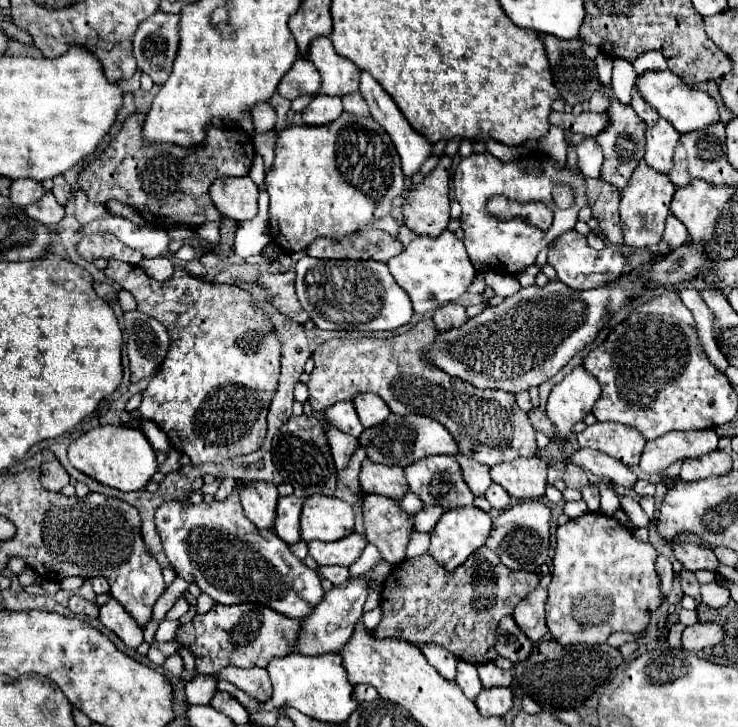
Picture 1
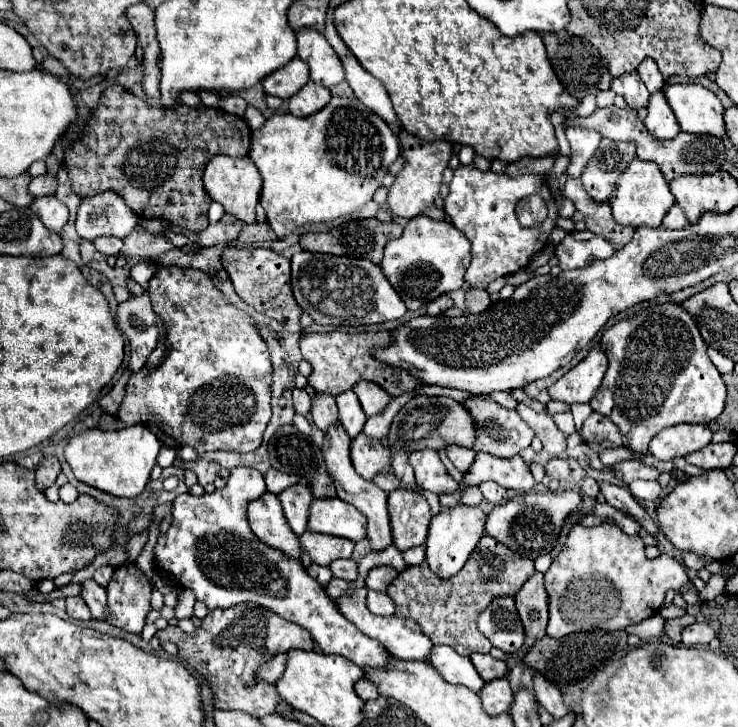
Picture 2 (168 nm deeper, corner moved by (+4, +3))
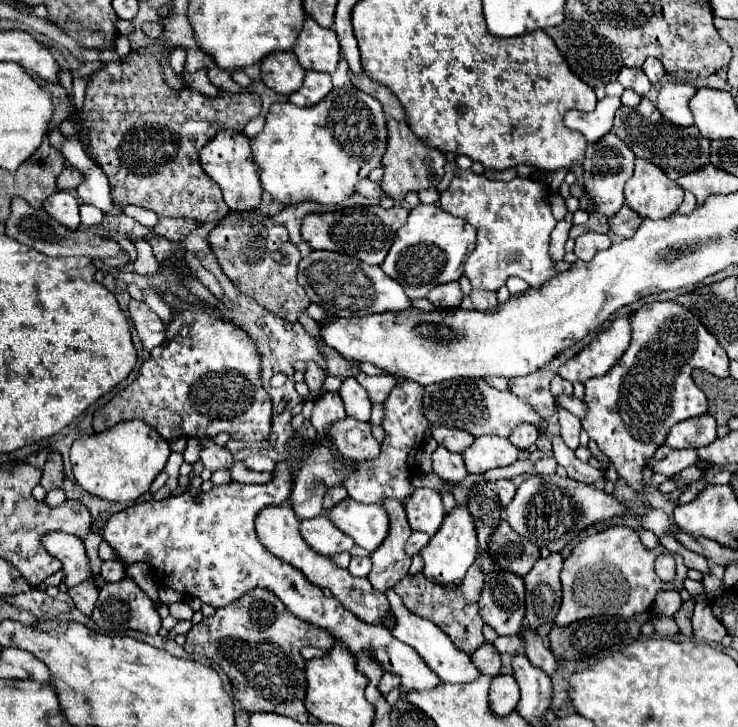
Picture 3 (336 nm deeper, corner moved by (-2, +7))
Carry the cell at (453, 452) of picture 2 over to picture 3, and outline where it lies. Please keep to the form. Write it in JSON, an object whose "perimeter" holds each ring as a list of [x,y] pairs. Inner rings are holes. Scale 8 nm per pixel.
{"perimeter":[[[432,425],[432,437],[440,445],[450,449],[452,453],[464,453],[464,449],[470,445],[470,441],[474,441],[474,437],[470,433],[466,433],[464,429],[446,427],[446,425]]]}

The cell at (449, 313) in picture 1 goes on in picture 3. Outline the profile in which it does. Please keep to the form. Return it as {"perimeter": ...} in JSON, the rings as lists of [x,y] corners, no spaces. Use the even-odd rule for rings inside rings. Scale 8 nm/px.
{"perimeter":[[[454,281],[454,283],[444,283],[444,285],[434,287],[434,289],[426,295],[426,299],[428,299],[434,307],[456,309],[456,307],[460,307],[460,303],[462,303],[462,291],[460,291],[458,281]]]}

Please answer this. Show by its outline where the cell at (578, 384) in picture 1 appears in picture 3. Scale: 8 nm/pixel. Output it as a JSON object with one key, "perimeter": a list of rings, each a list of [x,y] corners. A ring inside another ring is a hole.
{"perimeter":[[[630,315],[616,317],[606,331],[602,331],[594,341],[590,341],[582,351],[570,357],[562,367],[560,375],[568,381],[584,383],[590,377],[600,377],[610,371],[610,367],[622,357],[632,339]]]}

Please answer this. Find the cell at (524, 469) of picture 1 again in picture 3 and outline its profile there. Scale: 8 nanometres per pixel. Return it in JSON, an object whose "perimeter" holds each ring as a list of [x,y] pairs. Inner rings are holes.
{"perimeter":[[[482,435],[462,453],[470,473],[486,473],[496,467],[506,467],[518,459],[518,449],[504,437]]]}

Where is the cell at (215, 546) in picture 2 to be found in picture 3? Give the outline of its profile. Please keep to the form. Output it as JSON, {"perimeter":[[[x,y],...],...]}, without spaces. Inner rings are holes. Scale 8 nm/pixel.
{"perimeter":[[[286,461],[276,463],[274,479],[264,485],[228,483],[210,491],[188,489],[162,501],[136,503],[120,513],[114,513],[102,529],[102,539],[114,549],[116,557],[126,563],[148,563],[162,587],[202,599],[212,607],[230,605],[242,593],[266,587],[300,619],[328,629],[336,639],[342,639],[350,653],[370,649],[384,665],[384,671],[402,677],[404,691],[434,689],[442,679],[424,663],[424,659],[406,643],[398,641],[386,627],[370,625],[354,617],[334,597],[324,597],[322,589],[308,583],[292,565],[278,561],[256,539],[254,519],[268,505],[288,503],[292,493],[292,471]]]}

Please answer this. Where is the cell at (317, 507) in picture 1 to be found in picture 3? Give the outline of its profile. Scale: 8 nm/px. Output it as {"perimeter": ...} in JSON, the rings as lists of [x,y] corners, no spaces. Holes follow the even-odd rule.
{"perimeter":[[[354,499],[342,501],[338,509],[326,511],[338,529],[354,539],[354,543],[370,553],[382,545],[390,531],[390,517],[382,503],[364,505]]]}

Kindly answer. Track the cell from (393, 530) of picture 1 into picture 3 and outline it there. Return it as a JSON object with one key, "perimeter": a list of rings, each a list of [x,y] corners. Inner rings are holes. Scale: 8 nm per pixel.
{"perimeter":[[[416,489],[414,497],[406,501],[404,507],[410,527],[414,531],[424,531],[434,535],[444,521],[442,495],[434,489]]]}

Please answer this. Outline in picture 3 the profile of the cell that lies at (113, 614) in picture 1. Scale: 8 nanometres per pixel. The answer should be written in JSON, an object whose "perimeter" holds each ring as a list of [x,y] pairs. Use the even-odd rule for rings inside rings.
{"perimeter":[[[50,531],[50,533],[42,535],[42,547],[52,557],[62,561],[64,573],[66,573],[64,583],[68,587],[74,587],[74,585],[86,581],[88,577],[92,577],[88,557],[84,553],[84,545],[78,537],[72,537],[70,533],[62,533],[62,531]]]}

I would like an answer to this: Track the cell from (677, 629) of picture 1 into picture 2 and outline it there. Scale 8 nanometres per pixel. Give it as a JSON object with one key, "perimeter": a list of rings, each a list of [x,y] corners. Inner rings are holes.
{"perimeter":[[[684,615],[684,617],[678,617],[678,619],[668,619],[666,621],[666,627],[664,627],[664,633],[678,645],[680,643],[680,633],[686,625],[694,623],[694,617],[692,615]]]}

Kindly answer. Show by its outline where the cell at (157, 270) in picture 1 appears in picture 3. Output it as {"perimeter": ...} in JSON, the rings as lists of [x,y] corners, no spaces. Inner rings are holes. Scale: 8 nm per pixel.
{"perimeter":[[[130,301],[130,319],[134,321],[134,327],[142,339],[144,349],[152,351],[154,347],[162,345],[166,339],[166,325],[160,321],[160,317],[144,303],[144,301]]]}

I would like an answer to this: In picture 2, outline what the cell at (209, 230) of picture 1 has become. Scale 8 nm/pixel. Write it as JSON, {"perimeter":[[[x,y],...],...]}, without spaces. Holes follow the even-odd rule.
{"perimeter":[[[214,157],[208,165],[206,165],[206,173],[204,173],[204,187],[208,191],[208,195],[212,197],[212,201],[220,203],[224,207],[226,213],[238,217],[244,223],[254,223],[254,209],[260,197],[260,189],[262,189],[262,177],[258,173],[258,169],[252,165],[250,157],[244,159],[234,159],[234,157]]]}

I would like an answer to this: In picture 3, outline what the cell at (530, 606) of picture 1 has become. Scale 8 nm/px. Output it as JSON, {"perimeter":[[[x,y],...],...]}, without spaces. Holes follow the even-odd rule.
{"perimeter":[[[550,553],[546,559],[538,559],[524,577],[526,583],[526,625],[540,629],[554,623],[562,603],[562,555]]]}

